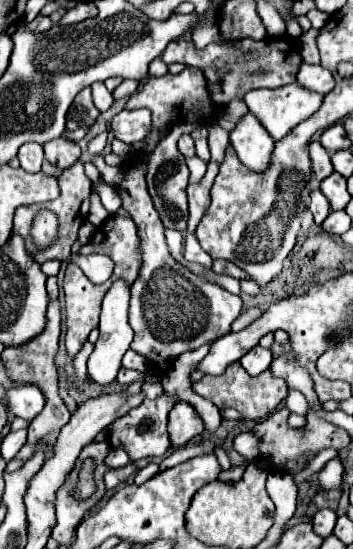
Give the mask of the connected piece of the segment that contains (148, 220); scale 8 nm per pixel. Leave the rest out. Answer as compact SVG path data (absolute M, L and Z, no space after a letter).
M136 161L136 165L126 163L122 169L124 179L118 185L118 193L122 199L122 209L134 219L138 227L142 255L142 267L138 279L132 285L130 299L130 325L134 329L132 349L146 357L154 369L158 369L160 365L166 367L180 353L212 343L214 339L230 333L230 325L242 311L242 299L228 293L220 285L194 275L172 259L166 247L164 225L146 187L144 161Z

